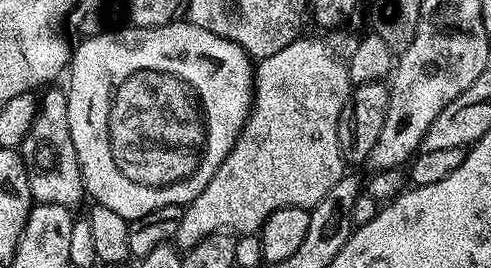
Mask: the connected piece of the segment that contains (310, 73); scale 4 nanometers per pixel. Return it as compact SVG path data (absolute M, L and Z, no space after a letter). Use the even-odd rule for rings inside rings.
M301 36L286 44L282 52L259 59L254 66L252 109L248 111L248 119L236 137L234 148L230 148L226 160L222 160L218 172L210 176L210 184L206 184L206 188L184 207L175 245L185 252L211 234L256 234L265 220L279 209L298 208L308 212L318 205L326 192L330 192L330 188L334 188L346 174L340 117L343 114L345 117L353 89L347 65L332 56L319 37Z

